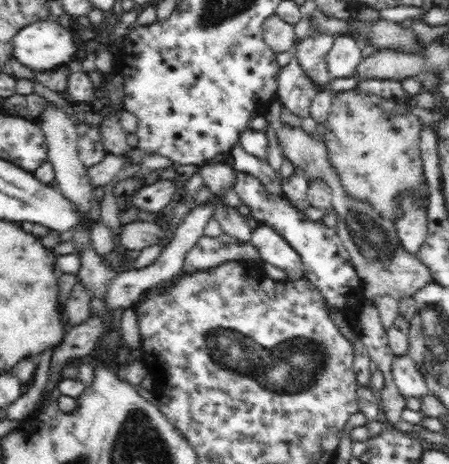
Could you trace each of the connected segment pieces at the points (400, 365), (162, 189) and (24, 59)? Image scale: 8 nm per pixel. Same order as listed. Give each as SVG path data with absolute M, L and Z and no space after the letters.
M395 356L392 367L393 379L401 396L421 400L422 397L430 394L425 378L410 357Z
M160 179L156 182L144 185L141 189L136 191L131 201L137 210L144 210L154 214L155 212L162 212L168 204L172 202L172 196L176 194L178 187L182 187L182 179L169 180Z
M44 19L23 26L12 37L13 56L31 70L54 70L71 65L76 47L69 28Z

